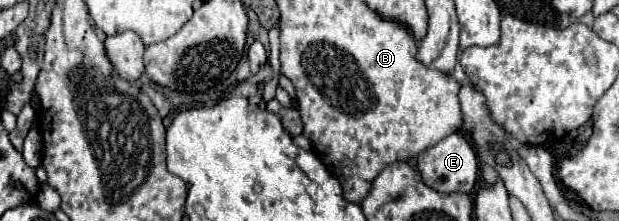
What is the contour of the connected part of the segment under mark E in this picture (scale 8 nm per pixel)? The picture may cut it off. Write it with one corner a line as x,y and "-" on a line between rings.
454,132
450,136
446,136
444,140
440,140
436,146
426,148
424,152
418,154
416,158
416,166
422,174
422,180
444,194
450,192
472,192
472,188
478,181
479,160
474,152
474,148
470,146
468,138
462,132

